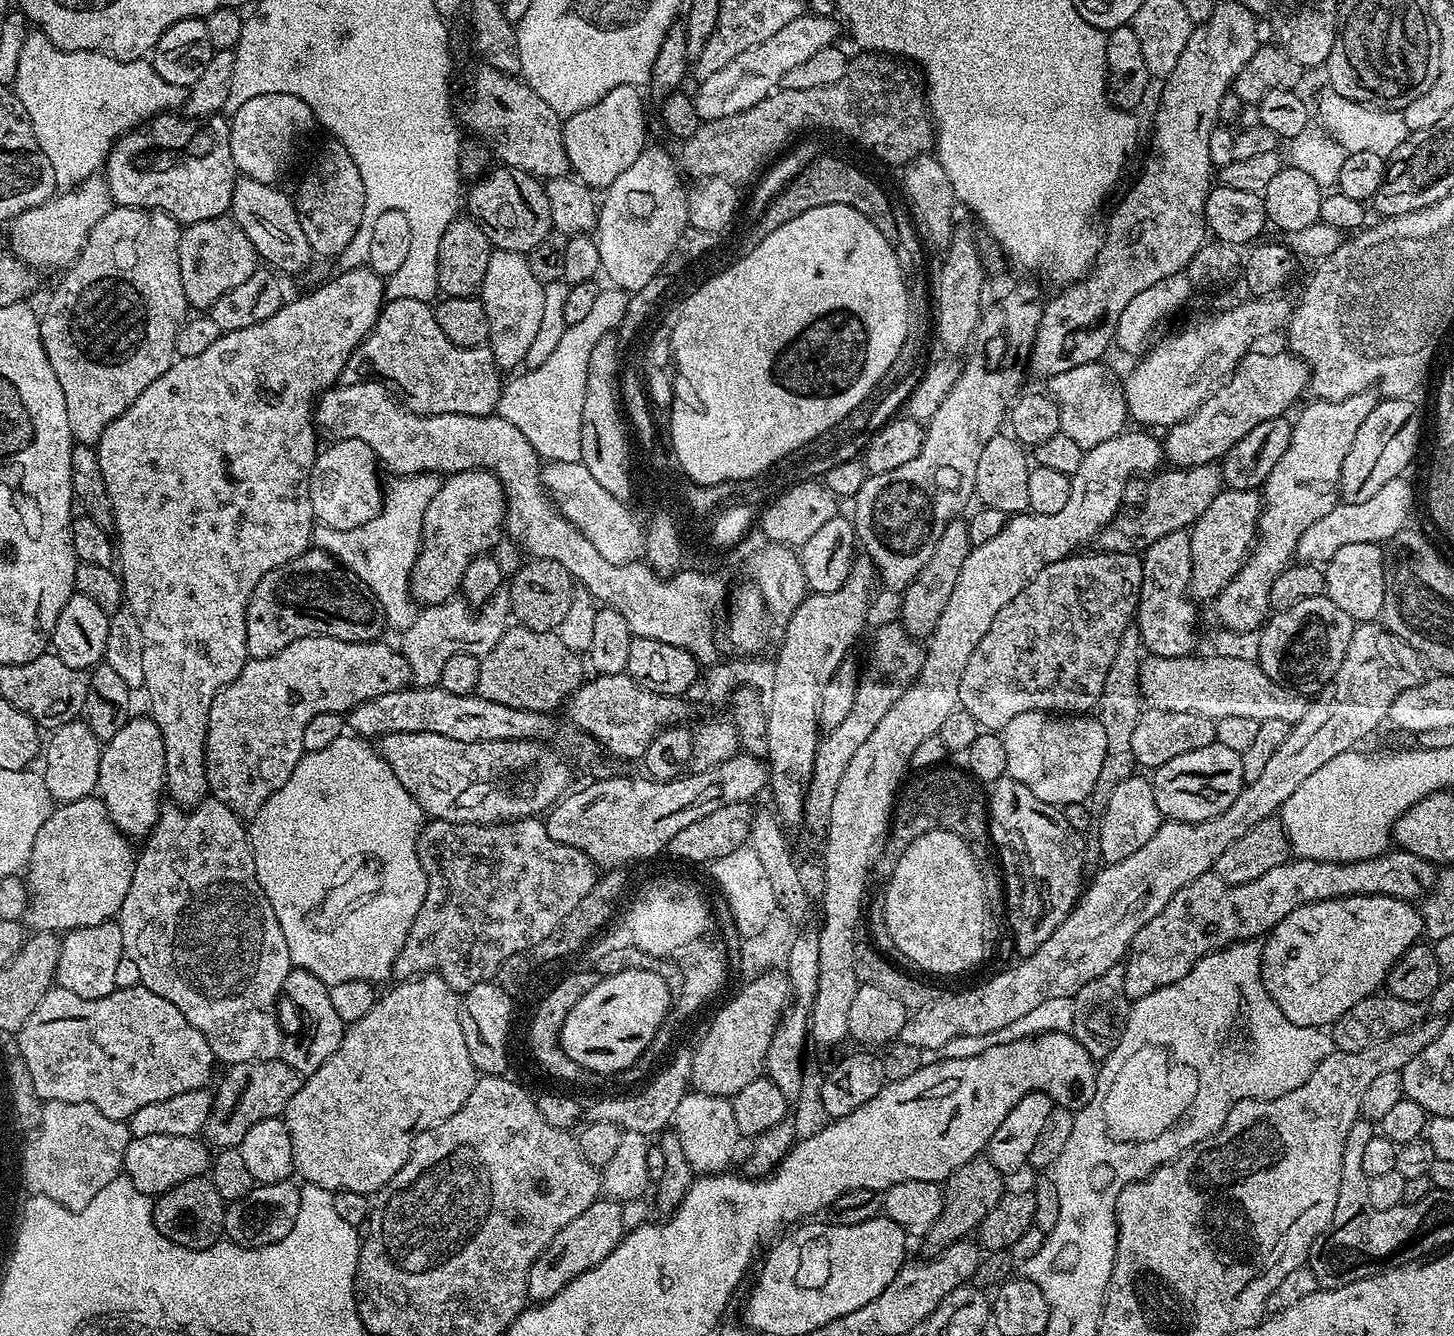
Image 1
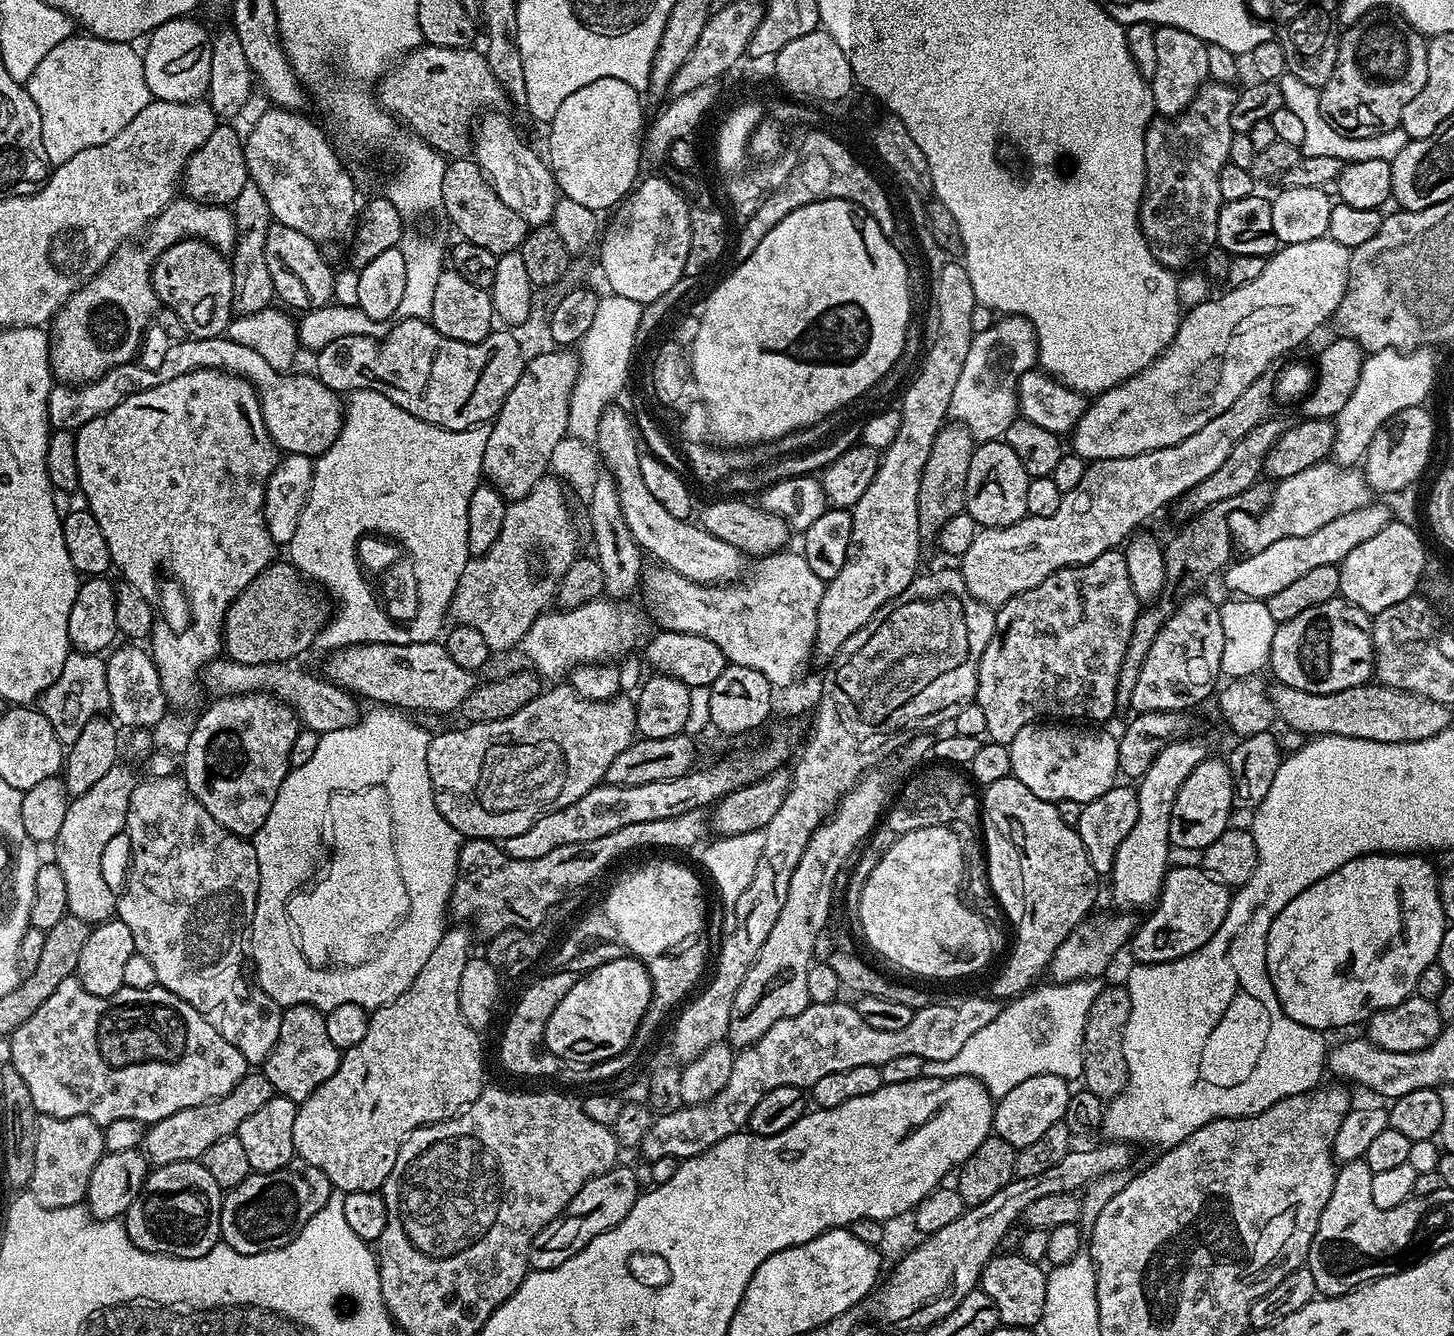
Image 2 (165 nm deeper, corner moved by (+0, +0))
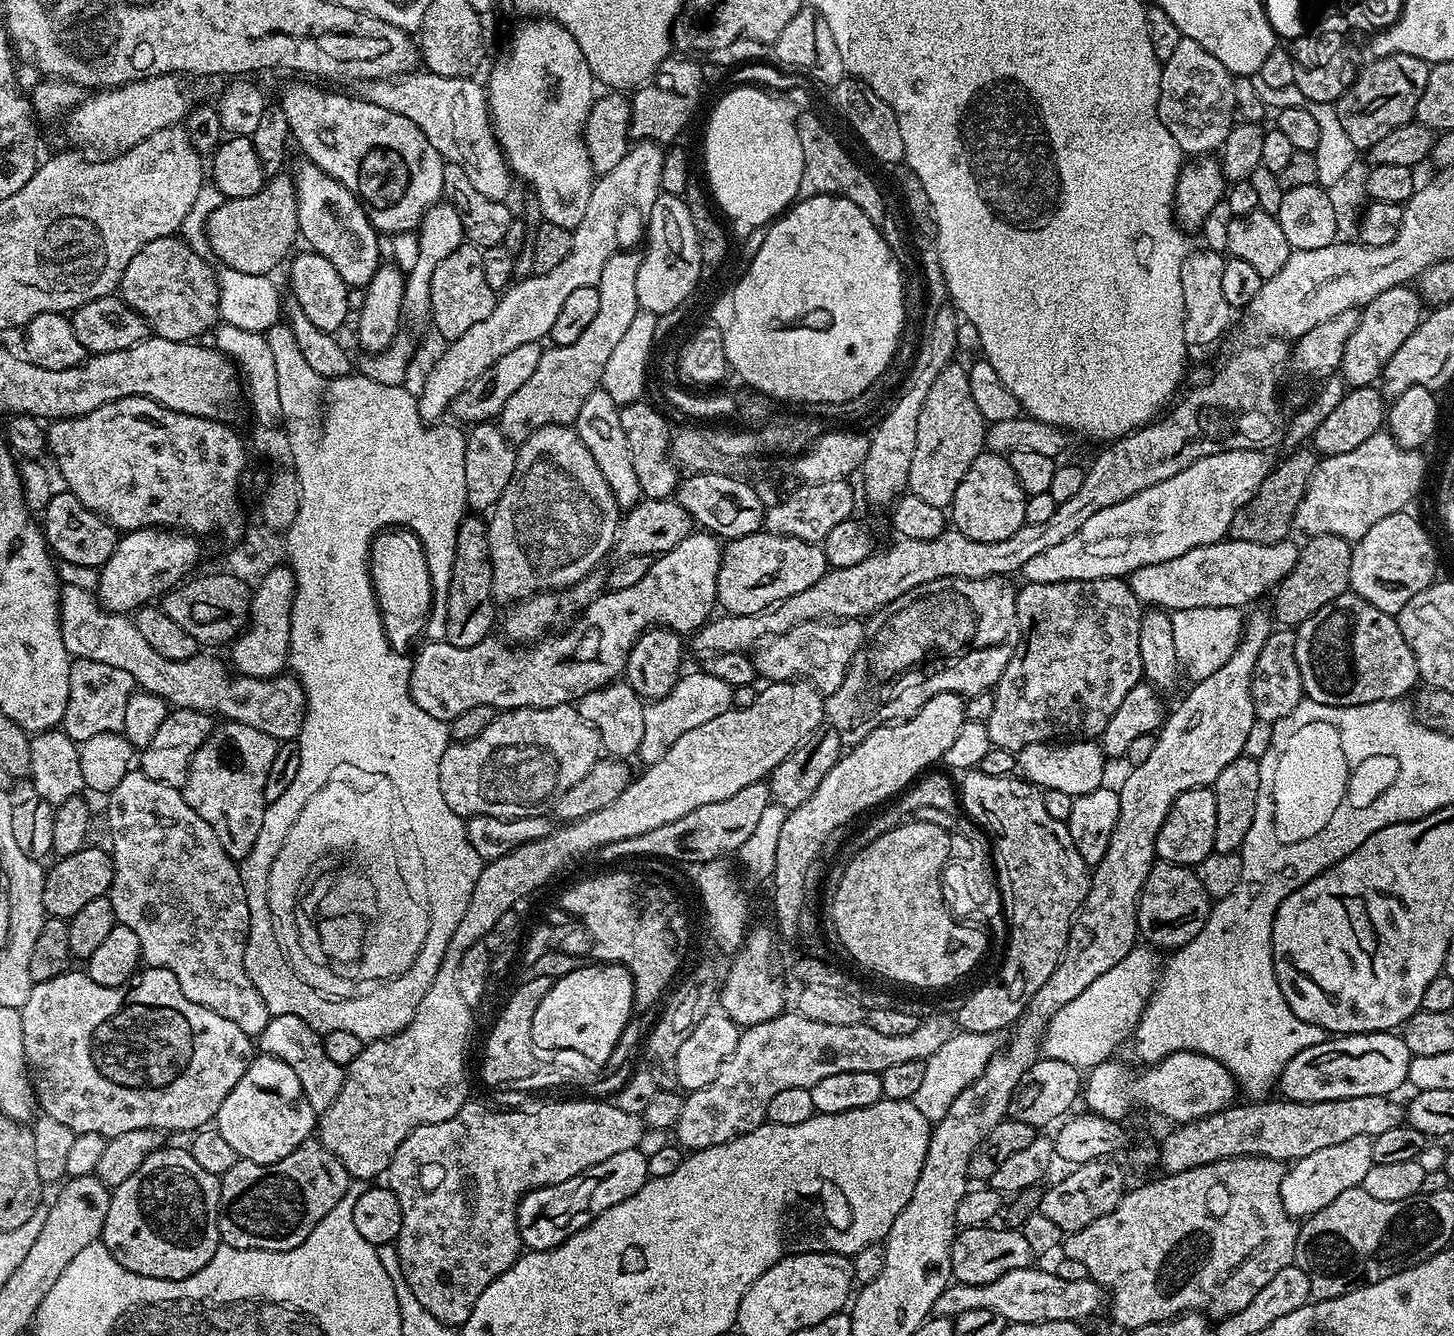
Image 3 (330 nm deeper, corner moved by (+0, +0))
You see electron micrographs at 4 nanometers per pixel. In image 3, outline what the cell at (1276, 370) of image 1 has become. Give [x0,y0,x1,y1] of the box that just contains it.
[1339,286,1422,388]

